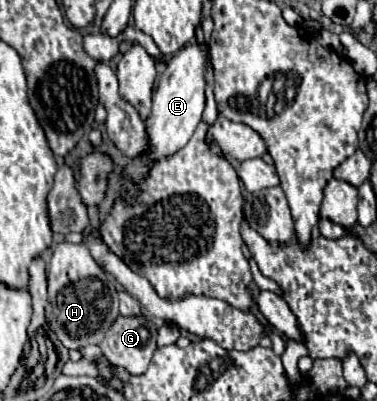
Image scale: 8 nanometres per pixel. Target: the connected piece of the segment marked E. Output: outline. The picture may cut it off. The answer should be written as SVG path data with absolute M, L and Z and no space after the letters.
M191 43L179 49L179 53L175 53L171 61L167 63L167 69L159 77L157 91L153 93L153 111L151 111L151 117L147 119L147 135L149 135L151 151L141 155L127 167L131 183L137 183L147 173L151 163L159 161L165 155L175 153L191 139L195 127L201 121L203 109L205 109L205 85L207 85L205 65L207 61L209 61L207 43Z

